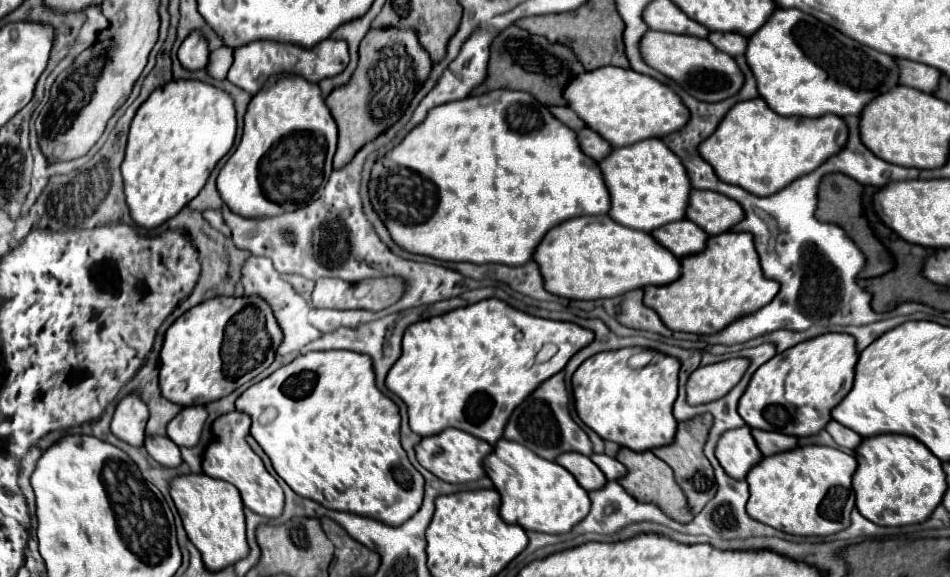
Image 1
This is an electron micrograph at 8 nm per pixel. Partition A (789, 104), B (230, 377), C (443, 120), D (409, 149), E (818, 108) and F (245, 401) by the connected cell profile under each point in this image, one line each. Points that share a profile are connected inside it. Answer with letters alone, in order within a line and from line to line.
A E
B
C D
F

